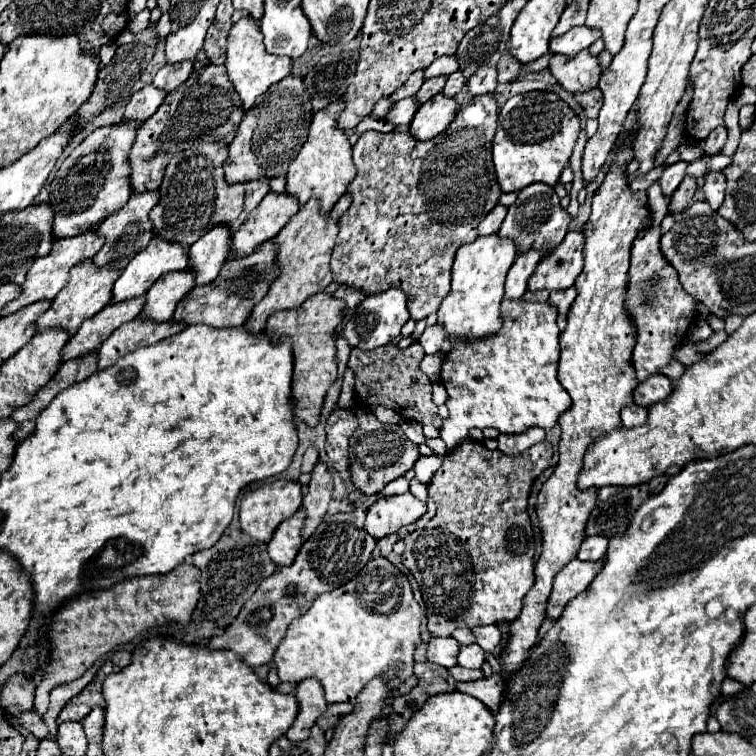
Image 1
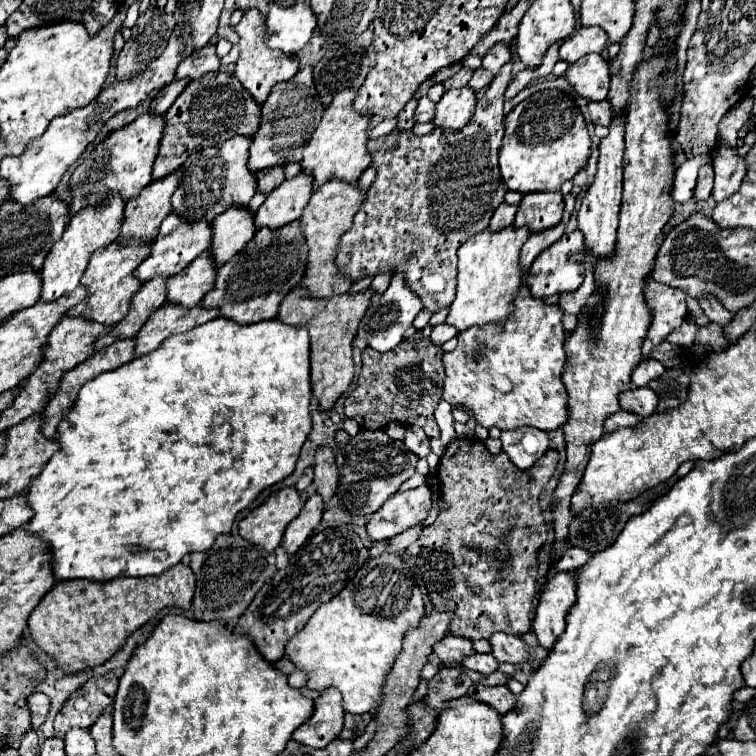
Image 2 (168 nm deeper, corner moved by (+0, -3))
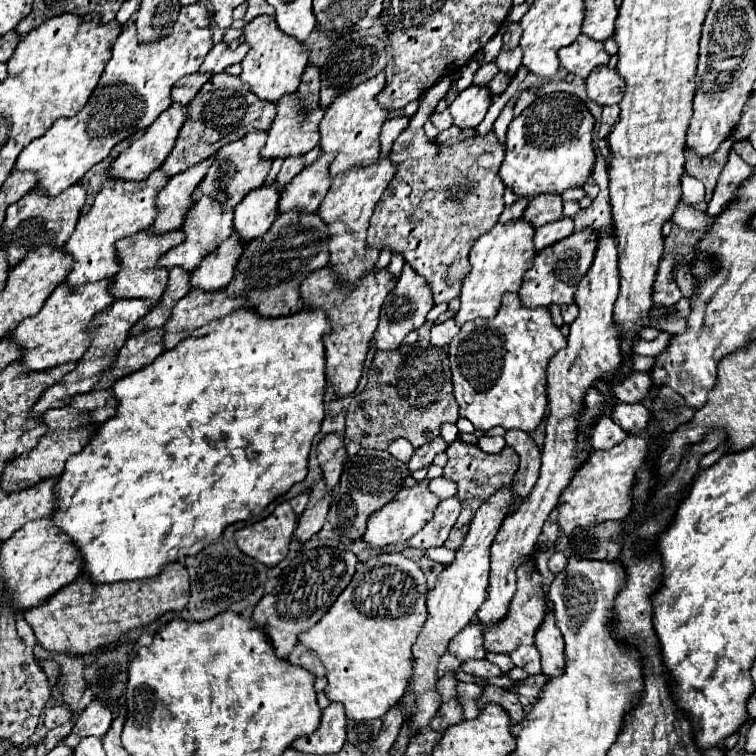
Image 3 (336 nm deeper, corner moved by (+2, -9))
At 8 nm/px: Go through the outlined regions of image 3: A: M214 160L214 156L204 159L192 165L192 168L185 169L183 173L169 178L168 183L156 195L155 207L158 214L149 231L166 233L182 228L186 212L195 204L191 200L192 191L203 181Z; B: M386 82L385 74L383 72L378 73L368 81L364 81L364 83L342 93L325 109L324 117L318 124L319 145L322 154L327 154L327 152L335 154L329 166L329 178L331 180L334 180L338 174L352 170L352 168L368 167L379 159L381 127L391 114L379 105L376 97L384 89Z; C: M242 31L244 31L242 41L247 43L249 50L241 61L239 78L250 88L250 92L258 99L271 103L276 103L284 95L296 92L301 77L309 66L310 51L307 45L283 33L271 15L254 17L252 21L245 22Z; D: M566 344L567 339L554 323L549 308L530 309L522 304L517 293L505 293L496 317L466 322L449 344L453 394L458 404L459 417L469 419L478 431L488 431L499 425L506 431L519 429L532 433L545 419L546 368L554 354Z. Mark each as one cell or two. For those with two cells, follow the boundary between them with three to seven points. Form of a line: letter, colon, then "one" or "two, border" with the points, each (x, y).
A: one
B: one
C: one
D: one

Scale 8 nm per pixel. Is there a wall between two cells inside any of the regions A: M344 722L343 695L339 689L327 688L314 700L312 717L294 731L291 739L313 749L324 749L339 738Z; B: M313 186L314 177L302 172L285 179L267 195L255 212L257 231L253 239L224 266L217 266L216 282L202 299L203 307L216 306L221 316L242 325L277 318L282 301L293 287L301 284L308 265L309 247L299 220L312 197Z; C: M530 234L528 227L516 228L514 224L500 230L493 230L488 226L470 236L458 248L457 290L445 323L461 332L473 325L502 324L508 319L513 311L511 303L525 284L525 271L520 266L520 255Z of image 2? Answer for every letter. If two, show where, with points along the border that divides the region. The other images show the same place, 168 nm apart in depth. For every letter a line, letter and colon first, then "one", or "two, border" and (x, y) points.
A: one
B: two, border (298, 220), (293, 219), (277, 228), (263, 226), (257, 229)
C: one

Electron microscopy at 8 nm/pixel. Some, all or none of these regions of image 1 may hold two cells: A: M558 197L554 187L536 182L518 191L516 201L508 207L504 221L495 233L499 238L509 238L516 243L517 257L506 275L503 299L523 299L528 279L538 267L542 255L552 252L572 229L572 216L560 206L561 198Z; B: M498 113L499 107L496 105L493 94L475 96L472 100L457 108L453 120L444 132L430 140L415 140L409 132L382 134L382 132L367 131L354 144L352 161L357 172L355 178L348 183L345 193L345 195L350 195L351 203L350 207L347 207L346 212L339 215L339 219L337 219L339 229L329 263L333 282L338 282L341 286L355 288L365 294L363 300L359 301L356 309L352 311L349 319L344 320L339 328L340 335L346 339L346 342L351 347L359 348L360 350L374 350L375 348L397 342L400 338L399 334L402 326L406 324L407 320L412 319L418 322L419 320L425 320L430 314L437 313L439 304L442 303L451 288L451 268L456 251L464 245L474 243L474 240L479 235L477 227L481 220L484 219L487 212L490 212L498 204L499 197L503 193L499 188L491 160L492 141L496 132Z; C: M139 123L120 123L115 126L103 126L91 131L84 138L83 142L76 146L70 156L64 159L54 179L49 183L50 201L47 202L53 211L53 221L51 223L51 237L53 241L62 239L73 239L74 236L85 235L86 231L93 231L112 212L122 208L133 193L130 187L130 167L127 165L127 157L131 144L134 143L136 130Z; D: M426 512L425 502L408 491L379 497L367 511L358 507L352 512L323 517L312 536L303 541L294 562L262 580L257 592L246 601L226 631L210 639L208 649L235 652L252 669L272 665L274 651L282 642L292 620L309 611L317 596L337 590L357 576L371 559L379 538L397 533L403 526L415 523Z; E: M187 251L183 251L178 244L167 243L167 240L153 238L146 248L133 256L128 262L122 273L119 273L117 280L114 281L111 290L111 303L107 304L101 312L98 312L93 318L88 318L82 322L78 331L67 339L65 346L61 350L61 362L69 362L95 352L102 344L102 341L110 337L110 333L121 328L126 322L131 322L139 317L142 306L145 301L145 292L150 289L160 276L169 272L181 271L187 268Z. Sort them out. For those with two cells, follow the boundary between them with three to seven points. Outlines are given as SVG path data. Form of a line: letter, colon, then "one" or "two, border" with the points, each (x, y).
A: two, border (542, 254), (538, 250), (530, 249), (517, 255)
B: two, border (365, 295), (378, 293), (391, 287), (398, 288), (405, 296), (410, 318)
C: one
D: two, border (367, 511), (364, 514), (363, 527), (376, 540)
E: two, border (142, 295), (126, 299), (111, 303)

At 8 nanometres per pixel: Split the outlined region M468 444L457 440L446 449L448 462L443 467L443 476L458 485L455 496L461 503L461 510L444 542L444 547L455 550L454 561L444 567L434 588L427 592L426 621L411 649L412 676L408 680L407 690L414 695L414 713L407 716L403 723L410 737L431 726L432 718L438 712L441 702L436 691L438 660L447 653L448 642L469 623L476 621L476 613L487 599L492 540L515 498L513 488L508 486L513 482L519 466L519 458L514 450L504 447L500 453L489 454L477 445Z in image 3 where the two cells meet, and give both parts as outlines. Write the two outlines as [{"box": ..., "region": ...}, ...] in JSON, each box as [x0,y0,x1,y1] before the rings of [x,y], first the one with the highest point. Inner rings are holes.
[{"box":[443,440,519,550],"region":[[[462,440],[453,441],[449,444],[446,453],[448,454],[448,462],[443,467],[443,476],[450,481],[453,481],[458,485],[456,497],[461,503],[461,510],[456,520],[456,524],[453,525],[450,530],[448,539],[444,542],[444,547],[452,550],[457,550],[464,543],[464,538],[468,535],[470,529],[470,523],[478,512],[478,509],[483,503],[488,501],[488,498],[492,497],[496,491],[502,488],[509,487],[513,482],[513,477],[518,470],[519,458],[513,449],[504,447],[500,453],[489,454],[485,453],[477,447],[477,445],[468,445]]]},{"box":[403,486,515,737],"region":[[[511,486],[496,491],[482,504],[474,515],[468,535],[462,546],[455,550],[455,558],[438,575],[434,588],[427,592],[427,616],[414,646],[412,646],[412,676],[408,680],[407,690],[414,695],[414,713],[407,716],[403,725],[408,728],[410,737],[420,733],[421,729],[431,726],[432,718],[438,712],[441,698],[436,691],[438,681],[437,666],[441,655],[447,653],[448,642],[469,623],[476,621],[476,613],[487,599],[489,584],[490,554],[492,540],[498,534],[502,521],[515,498]]]}]

